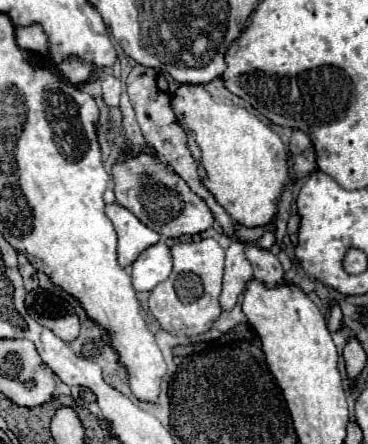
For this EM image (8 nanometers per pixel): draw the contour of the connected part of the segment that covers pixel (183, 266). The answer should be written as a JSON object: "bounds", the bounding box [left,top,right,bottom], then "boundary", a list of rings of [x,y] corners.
{"bounds":[149,238,225,336],"boundary":[[[213,238],[201,242],[185,242],[171,246],[173,272],[171,276],[157,284],[149,294],[149,312],[155,316],[159,326],[175,336],[197,336],[207,332],[213,322],[221,316],[219,294],[223,280],[225,250]]]}

